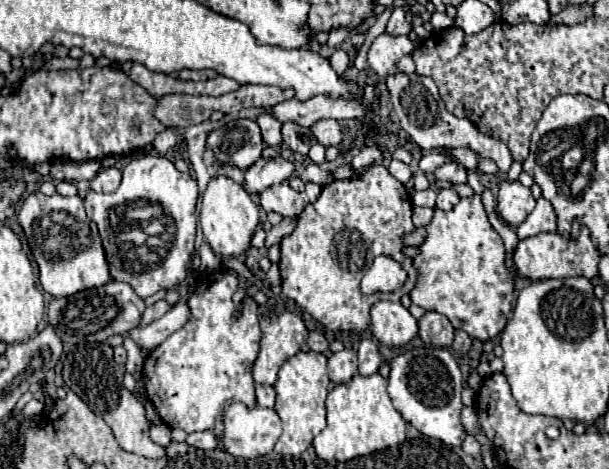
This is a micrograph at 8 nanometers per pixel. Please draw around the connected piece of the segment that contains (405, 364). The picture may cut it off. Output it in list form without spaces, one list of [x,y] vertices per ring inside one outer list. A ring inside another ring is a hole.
[[[437,347],[409,349],[397,355],[391,363],[389,395],[393,399],[395,409],[417,431],[421,431],[427,437],[439,439],[447,445],[461,445],[463,439],[467,437],[459,421],[463,409],[461,391],[463,391],[461,369],[447,349],[437,349]]]

